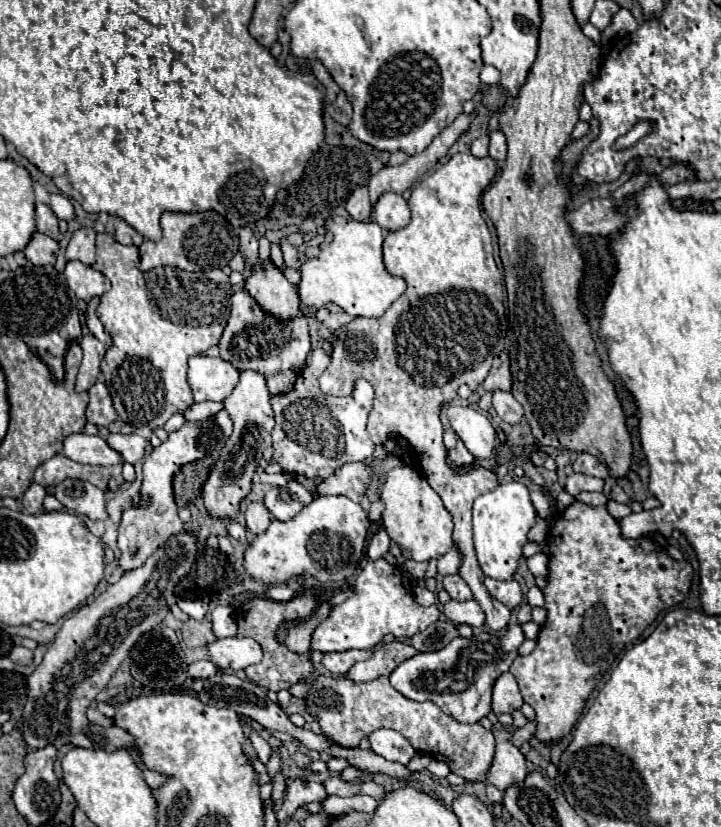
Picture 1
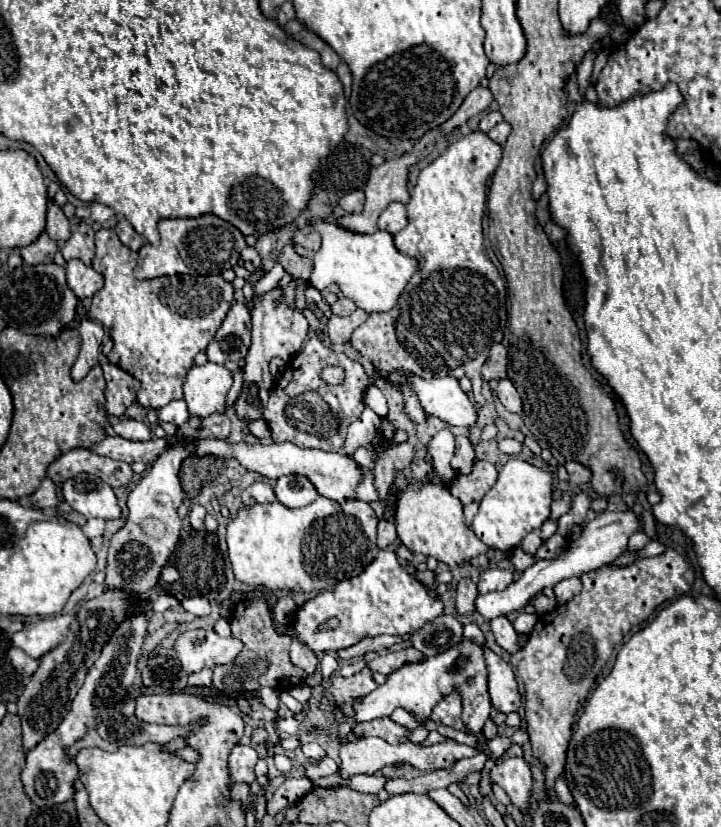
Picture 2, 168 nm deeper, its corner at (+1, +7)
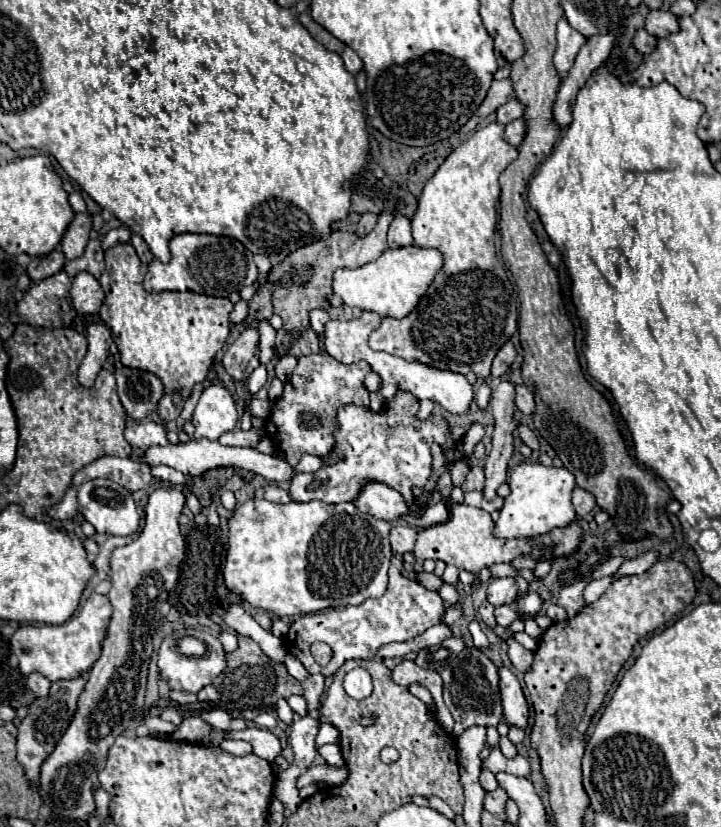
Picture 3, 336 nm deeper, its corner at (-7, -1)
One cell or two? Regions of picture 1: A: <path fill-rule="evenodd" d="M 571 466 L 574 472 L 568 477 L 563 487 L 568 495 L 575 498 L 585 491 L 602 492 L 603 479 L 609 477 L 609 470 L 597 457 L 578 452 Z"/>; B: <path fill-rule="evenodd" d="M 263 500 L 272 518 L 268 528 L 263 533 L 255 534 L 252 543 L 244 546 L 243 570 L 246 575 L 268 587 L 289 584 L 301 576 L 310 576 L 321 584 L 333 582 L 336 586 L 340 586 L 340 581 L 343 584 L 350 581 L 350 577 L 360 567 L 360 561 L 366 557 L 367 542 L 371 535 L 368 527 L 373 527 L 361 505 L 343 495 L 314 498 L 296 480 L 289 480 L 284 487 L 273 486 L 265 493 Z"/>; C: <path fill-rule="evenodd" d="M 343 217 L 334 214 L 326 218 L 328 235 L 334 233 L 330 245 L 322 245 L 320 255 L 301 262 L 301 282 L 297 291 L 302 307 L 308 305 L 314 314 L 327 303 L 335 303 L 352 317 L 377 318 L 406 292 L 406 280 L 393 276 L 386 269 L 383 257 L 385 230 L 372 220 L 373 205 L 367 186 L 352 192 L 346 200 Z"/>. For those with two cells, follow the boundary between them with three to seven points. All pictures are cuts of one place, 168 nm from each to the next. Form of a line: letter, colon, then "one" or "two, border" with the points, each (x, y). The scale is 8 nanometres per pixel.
A: two, border (574, 472), (581, 472), (602, 479)
B: two, border (315, 498), (291, 519), (278, 520), (272, 517)
C: two, border (345, 214), (355, 220), (368, 221), (371, 219)

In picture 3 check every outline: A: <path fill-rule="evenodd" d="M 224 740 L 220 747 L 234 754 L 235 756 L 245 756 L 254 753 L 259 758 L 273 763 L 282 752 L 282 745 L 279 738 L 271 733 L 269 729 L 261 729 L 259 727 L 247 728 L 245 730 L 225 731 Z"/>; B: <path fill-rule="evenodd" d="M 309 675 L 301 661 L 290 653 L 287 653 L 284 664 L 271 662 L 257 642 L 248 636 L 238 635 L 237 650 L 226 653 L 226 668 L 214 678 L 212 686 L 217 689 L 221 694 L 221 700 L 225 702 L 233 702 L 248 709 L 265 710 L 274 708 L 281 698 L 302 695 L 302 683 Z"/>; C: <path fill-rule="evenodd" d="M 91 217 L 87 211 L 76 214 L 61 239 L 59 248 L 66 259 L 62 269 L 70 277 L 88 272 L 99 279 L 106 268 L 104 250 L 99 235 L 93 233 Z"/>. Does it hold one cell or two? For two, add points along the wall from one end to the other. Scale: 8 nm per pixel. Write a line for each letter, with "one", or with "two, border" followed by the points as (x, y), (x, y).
A: two, border (225, 738), (244, 739), (250, 744), (252, 752)
B: two, border (284, 664), (284, 667), (301, 683)
C: two, border (93, 233), (89, 237), (82, 253), (66, 261)

